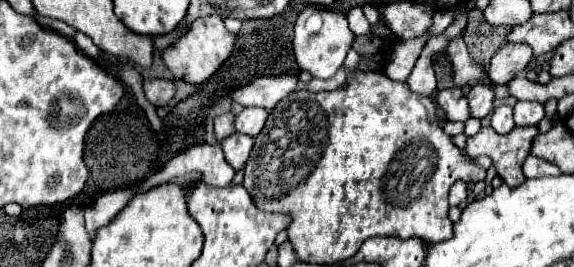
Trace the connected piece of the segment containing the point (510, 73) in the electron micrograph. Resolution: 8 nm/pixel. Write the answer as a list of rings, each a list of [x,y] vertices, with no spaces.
[[[505,43],[497,49],[497,53],[491,57],[491,65],[487,73],[491,75],[491,81],[495,85],[505,85],[519,73],[523,73],[533,59],[533,51],[529,45],[511,45]]]

